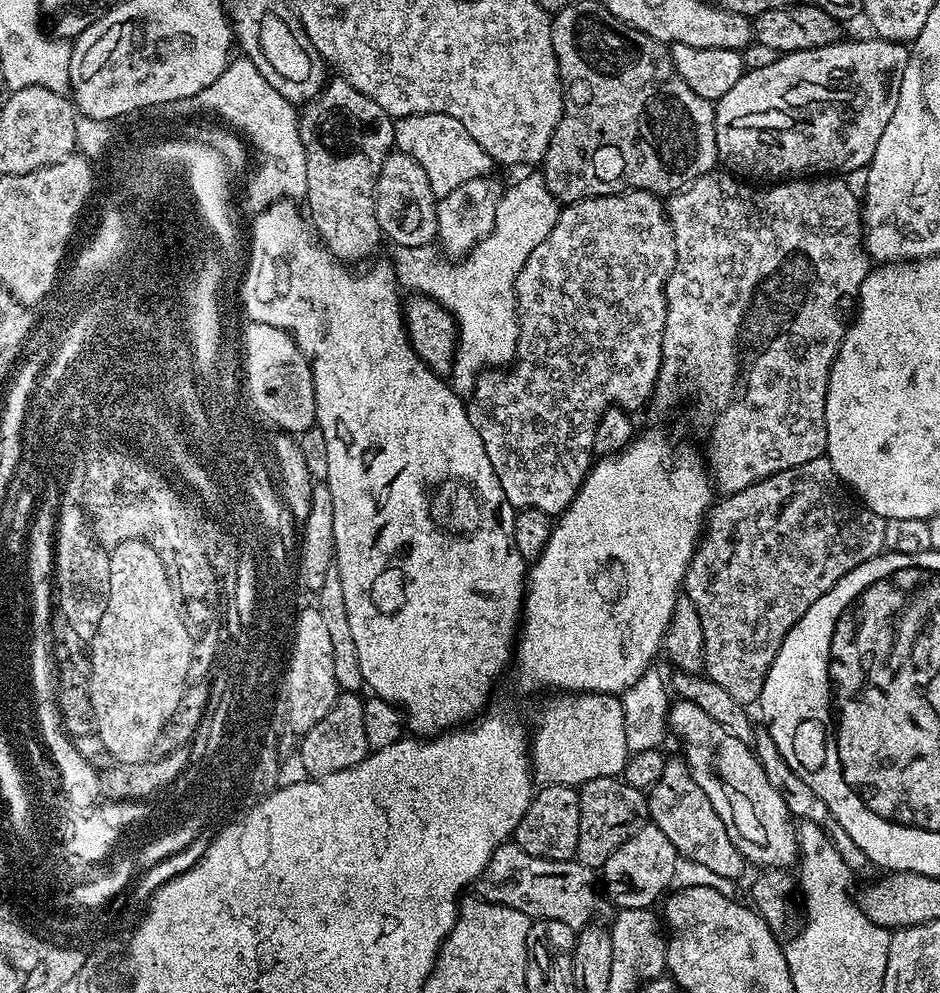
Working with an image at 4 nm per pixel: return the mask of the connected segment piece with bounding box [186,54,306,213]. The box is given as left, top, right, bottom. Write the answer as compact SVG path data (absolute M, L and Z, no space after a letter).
M240 54L229 59L228 68L220 75L218 82L210 82L206 90L191 96L186 104L196 111L193 113L211 114L217 121L235 130L254 153L256 173L252 172L246 180L248 204L253 213L263 212L281 198L293 202L305 199L306 152L300 137L297 109L292 101L282 98L282 94L266 82L264 73L247 56Z

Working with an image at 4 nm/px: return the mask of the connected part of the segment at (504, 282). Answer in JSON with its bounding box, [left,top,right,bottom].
[390,170,562,398]

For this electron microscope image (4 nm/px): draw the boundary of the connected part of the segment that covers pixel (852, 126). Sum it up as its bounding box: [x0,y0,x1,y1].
[715,38,909,182]

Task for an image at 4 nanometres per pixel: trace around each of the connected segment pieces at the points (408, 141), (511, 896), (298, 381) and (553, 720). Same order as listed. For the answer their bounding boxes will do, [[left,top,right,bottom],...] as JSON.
[[395,114,494,198],[474,842,600,930],[242,324,316,434],[530,692,630,786]]

